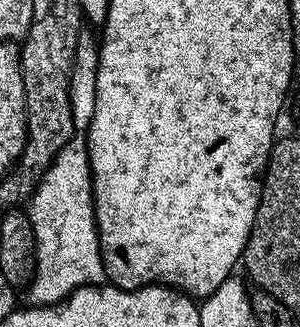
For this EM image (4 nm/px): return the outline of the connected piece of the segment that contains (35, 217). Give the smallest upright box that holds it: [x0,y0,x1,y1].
[26,28,105,306]

